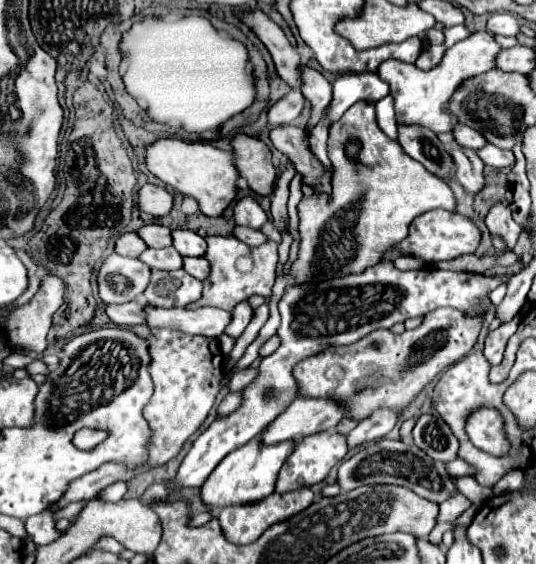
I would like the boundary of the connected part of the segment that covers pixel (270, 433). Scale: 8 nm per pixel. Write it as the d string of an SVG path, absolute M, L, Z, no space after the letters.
M297 397L285 409L285 413L281 413L271 425L267 425L261 439L263 443L273 445L285 439L297 439L319 431L333 431L345 417L347 413L343 413L343 405L339 405L339 401Z

